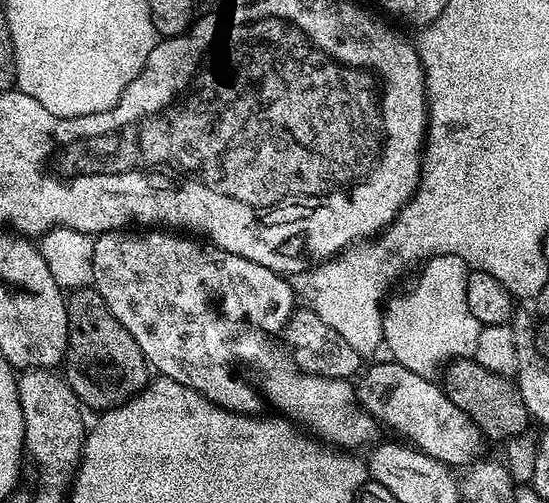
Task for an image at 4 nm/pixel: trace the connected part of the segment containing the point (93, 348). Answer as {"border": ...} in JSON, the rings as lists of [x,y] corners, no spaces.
{"border":[[[94,286],[74,288],[66,296],[66,314],[68,315],[68,349],[64,355],[62,375],[74,390],[85,409],[97,408],[100,414],[110,408],[122,406],[128,400],[133,400],[137,394],[143,392],[150,383],[150,365],[148,359],[142,354],[138,342],[130,338],[130,330],[110,314],[102,294]]]}

